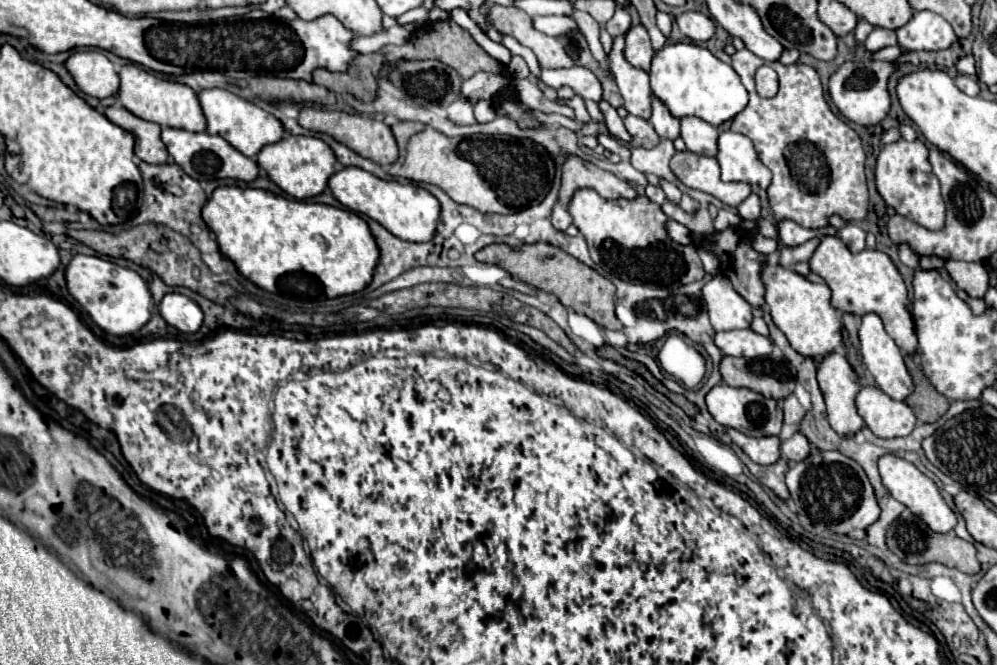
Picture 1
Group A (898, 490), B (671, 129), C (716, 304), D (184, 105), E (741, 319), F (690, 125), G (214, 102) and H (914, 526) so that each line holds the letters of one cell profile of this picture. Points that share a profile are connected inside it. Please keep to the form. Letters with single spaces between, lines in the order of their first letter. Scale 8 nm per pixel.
A
B
C E
D
F
G
H

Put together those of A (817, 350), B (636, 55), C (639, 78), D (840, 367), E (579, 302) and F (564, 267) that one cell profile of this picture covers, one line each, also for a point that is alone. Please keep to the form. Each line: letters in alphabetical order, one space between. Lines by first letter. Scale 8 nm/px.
A
B
C
D
E F

